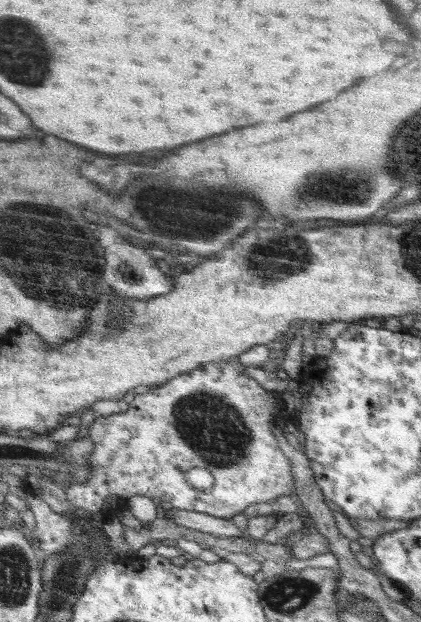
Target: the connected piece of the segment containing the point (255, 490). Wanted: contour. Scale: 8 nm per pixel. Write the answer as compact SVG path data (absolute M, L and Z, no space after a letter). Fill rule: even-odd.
M236 358L231 359L226 363L206 363L200 365L198 368L194 369L193 372L186 373L180 377L174 378L173 381L166 383L160 387L155 387L155 389L149 392L139 395L135 401L131 404L130 411L126 413L118 413L118 415L110 415L110 417L99 417L95 420L95 423L91 426L90 432L88 434L95 443L96 449L92 453L92 459L90 462L94 464L93 472L91 473L91 478L89 482L83 484L82 482L75 482L69 473L61 472L60 470L52 471L54 478L58 482L62 482L66 486L67 498L79 509L82 509L83 513L89 517L91 520L100 522L106 513L114 513L114 509L107 509L107 503L111 497L116 496L118 499L122 500L124 504L128 504L132 497L137 495L146 495L148 497L159 497L164 501L167 507L176 507L180 509L187 509L188 511L197 511L198 513L207 513L208 515L213 515L218 519L230 520L234 515L244 512L248 505L253 503L272 501L283 495L290 495L293 491L293 472L290 469L290 459L286 458L285 451L282 451L281 447L278 446L277 436L272 431L272 427L276 427L276 415L280 417L282 415L282 409L280 409L280 403L276 399L274 393L262 389L258 385L258 381L252 379L250 376L242 373L244 365ZM192 467L203 467L207 469L212 474L214 483L212 484L212 489L206 489L206 491L200 491L192 487L186 481L186 474Z

